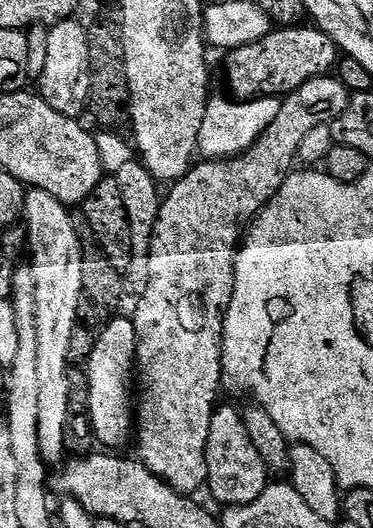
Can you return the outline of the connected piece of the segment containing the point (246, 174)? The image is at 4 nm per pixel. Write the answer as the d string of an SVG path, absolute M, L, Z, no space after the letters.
M336 75L310 79L310 83L298 87L298 91L287 94L280 101L280 110L278 111L278 115L274 115L270 127L266 127L266 131L262 131L262 135L245 153L240 153L237 157L229 157L227 159L204 159L199 163L193 164L192 168L188 170L188 174L169 188L172 190L169 191L168 198L165 196L161 200L156 223L150 230L151 236L153 236L152 246L149 247L148 256L146 256L146 262L149 267L149 286L146 289L146 293L142 294L135 302L137 305L136 313L134 312L134 320L136 322L136 359L134 365L138 370L138 381L140 377L140 401L138 397L138 428L134 433L134 441L140 444L138 460L151 473L161 477L170 487L174 487L174 491L185 495L196 495L199 489L203 490L208 484L206 443L210 439L210 419L212 418L213 408L217 404L216 396L222 393L224 321L228 317L228 308L232 302L232 292L234 291L234 283L236 282L236 254L242 244L242 238L245 236L246 230L255 221L258 214L260 214L261 209L284 186L284 180L288 178L288 174L293 172L294 162L298 158L298 147L302 144L302 138L306 136L306 131L311 131L314 127L336 121L338 115L342 115L342 111L346 111L349 96L350 92L347 87L343 85Z

